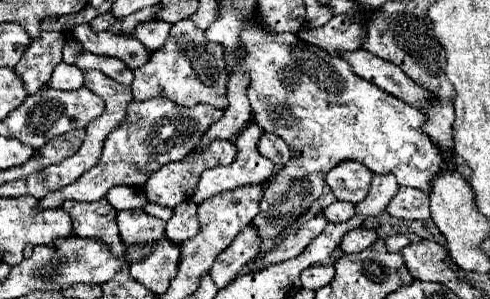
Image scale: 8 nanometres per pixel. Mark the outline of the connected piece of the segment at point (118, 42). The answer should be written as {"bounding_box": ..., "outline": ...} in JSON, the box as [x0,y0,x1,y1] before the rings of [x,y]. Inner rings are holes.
{"bounding_box":[74,25,152,69],"outline":[[[78,25],[74,29],[74,35],[86,47],[86,51],[102,57],[116,57],[130,69],[142,67],[142,63],[146,63],[146,59],[152,55],[152,51],[146,51],[146,47],[142,47],[142,43],[136,39],[112,33],[94,33],[88,25]]]}

